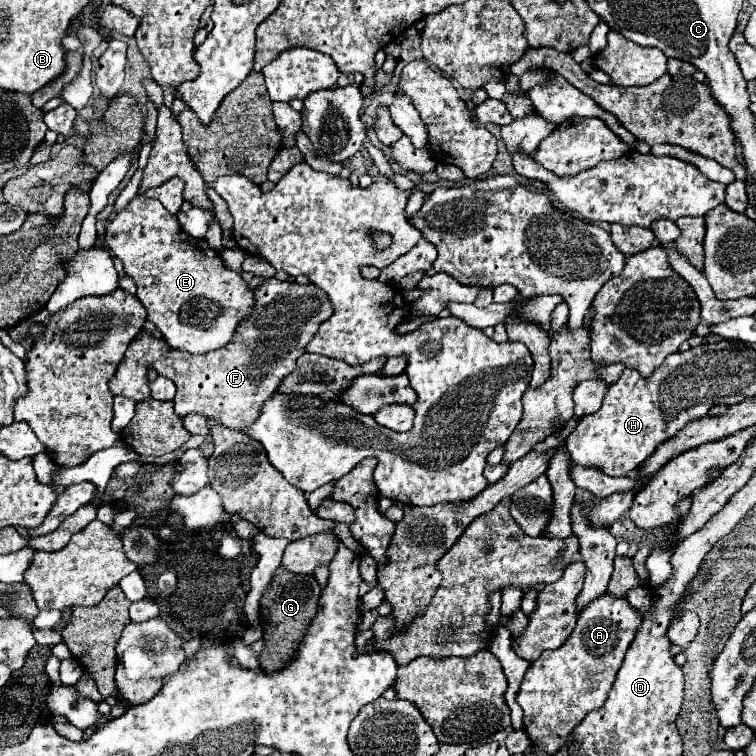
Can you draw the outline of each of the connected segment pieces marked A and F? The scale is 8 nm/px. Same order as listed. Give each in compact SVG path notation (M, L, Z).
M603 593L581 609L573 633L559 649L541 653L541 657L529 665L517 693L517 703L523 709L523 727L533 745L555 753L585 715L605 703L639 625L641 613L635 611L627 599Z
M271 279L271 281L265 281L265 285L255 289L255 299L257 303L253 307L253 313L241 323L241 329L237 329L235 341L229 343L225 349L217 349L213 353L205 353L205 355L181 353L177 349L169 349L165 345L165 339L157 339L151 333L141 331L145 333L145 337L141 337L141 341L131 341L123 361L119 363L115 377L109 381L111 393L133 399L133 401L147 399L149 397L147 369L155 367L159 375L171 379L177 387L177 393L175 393L177 415L185 417L189 413L203 413L207 419L213 419L229 429L245 431L261 415L263 403L277 391L281 381L295 369L295 361L305 353L305 345L311 341L313 333L317 333L319 325L327 321L333 313L333 305L327 293L315 285L299 285L299 283Z

